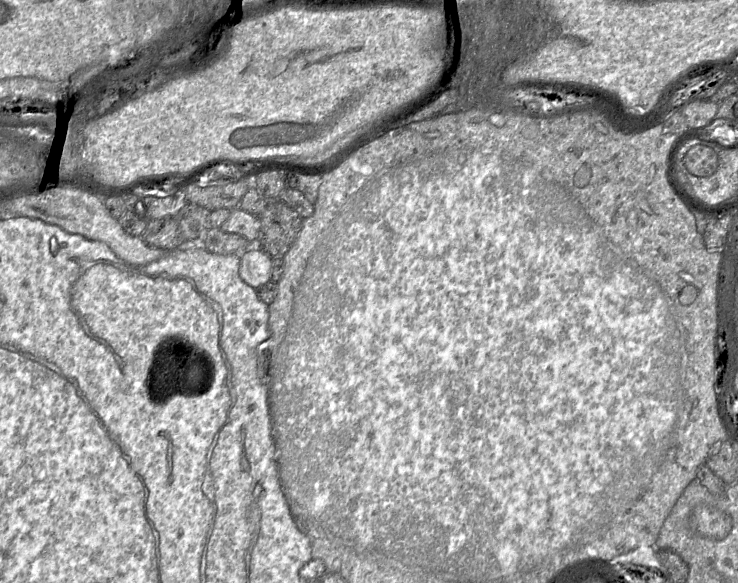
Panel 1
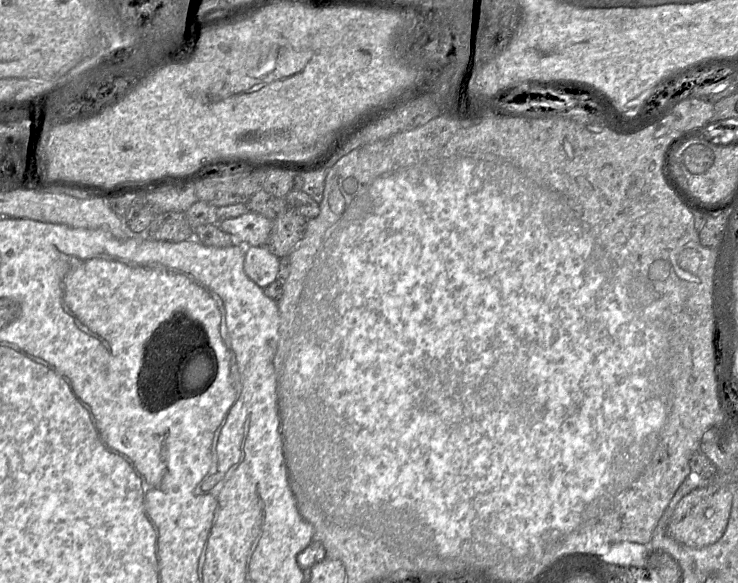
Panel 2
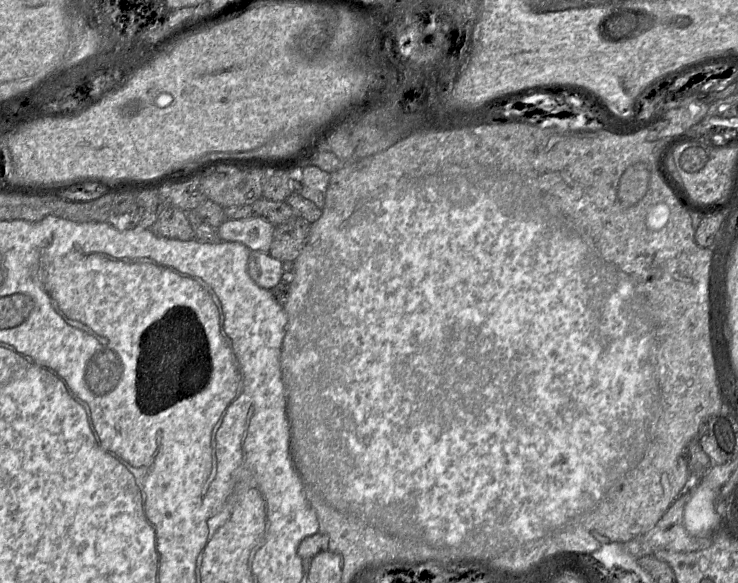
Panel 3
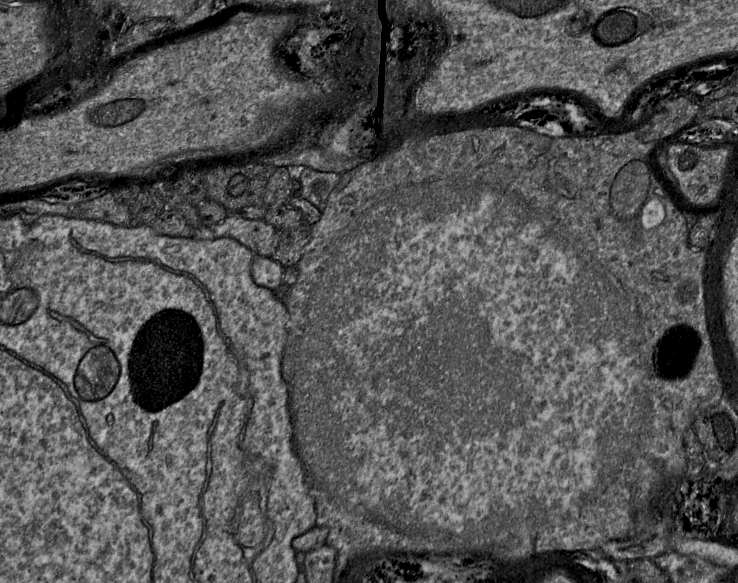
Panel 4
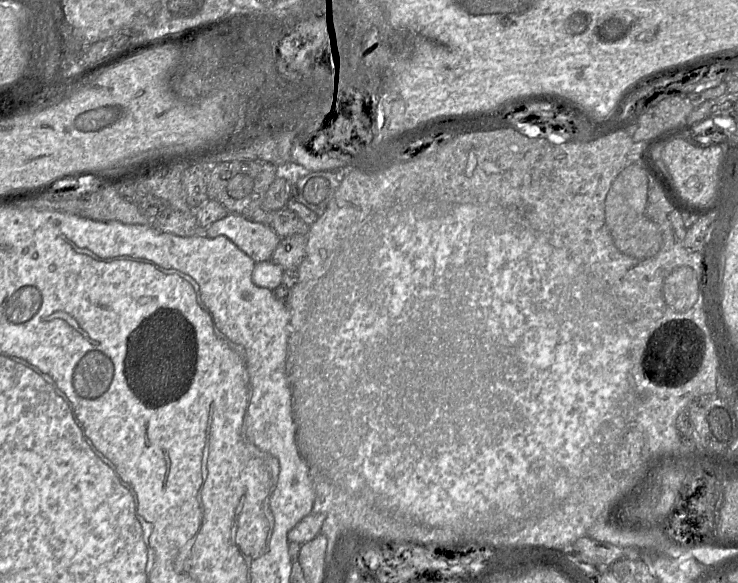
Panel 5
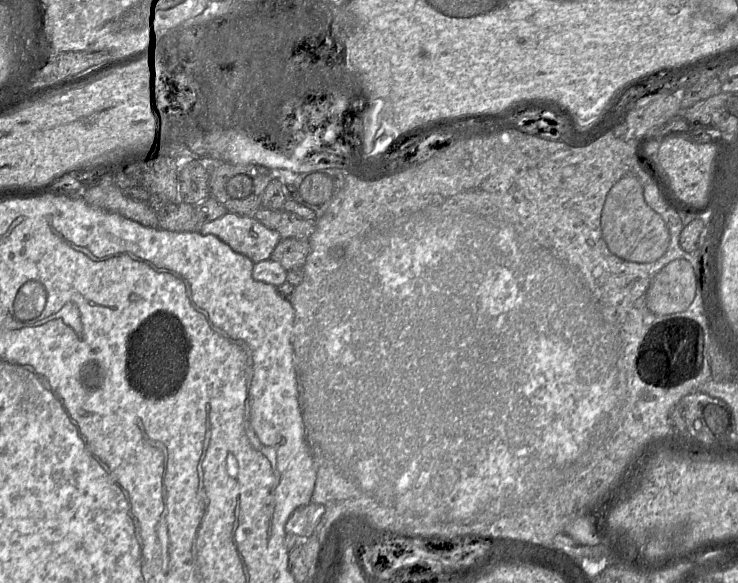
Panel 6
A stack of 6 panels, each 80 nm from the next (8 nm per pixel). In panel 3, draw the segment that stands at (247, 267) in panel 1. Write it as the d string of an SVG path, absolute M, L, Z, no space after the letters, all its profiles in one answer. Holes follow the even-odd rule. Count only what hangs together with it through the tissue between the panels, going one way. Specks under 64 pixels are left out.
M251 251L248 260L248 273L259 287L271 290L281 281L282 263L273 258L269 252Z

